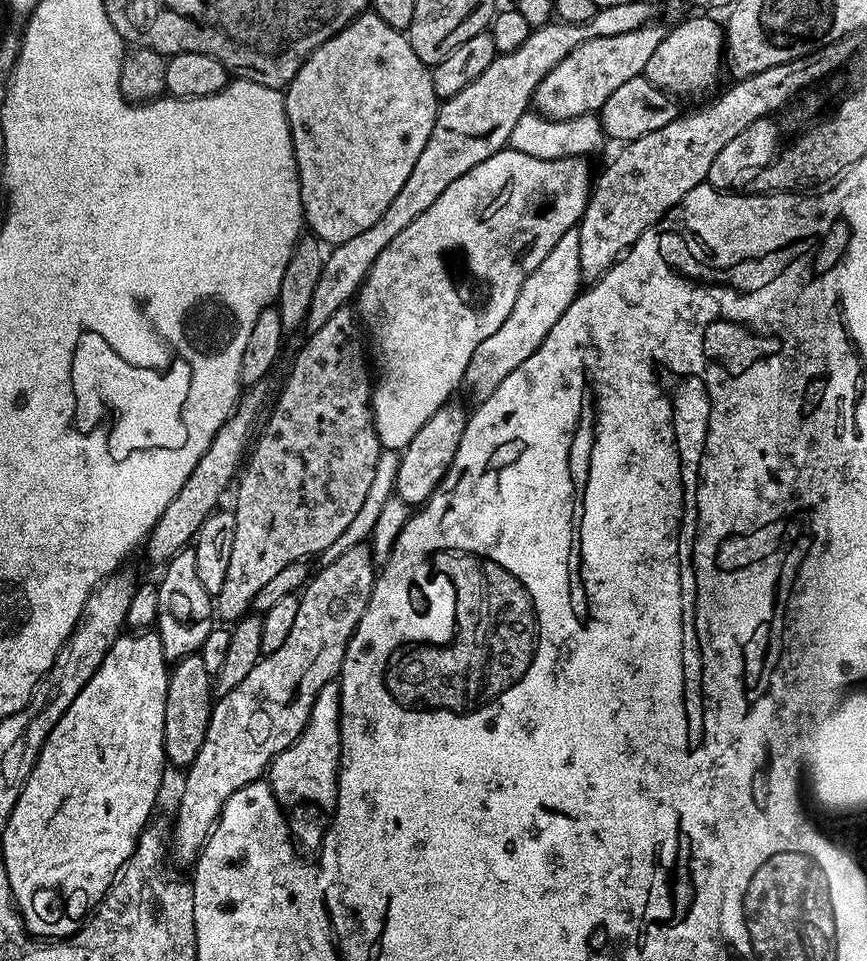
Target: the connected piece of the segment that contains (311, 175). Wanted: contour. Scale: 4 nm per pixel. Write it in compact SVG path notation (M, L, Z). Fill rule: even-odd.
M365 10L361 16L354 17L341 32L334 34L329 40L322 42L322 46L318 46L311 52L298 70L298 74L294 74L288 87L283 89L283 94L290 138L294 146L296 173L300 183L300 210L303 223L307 227L309 224L312 227L311 235L325 245L335 246L346 242L362 234L362 230L374 226L374 222L382 218L386 206L394 202L394 194L398 194L398 190L402 190L403 184L406 183L406 178L410 178L410 170L414 170L414 162L418 162L418 154L422 154L422 146L426 146L426 138L430 138L430 130L434 130L438 97L434 90L429 65L423 64L418 54L414 54L405 33L394 30L394 26L386 26L386 22L382 22L382 18L378 18L376 12Z

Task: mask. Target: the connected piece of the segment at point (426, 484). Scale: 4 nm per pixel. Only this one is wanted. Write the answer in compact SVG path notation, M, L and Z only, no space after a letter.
M446 403L437 412L430 414L422 430L418 430L418 434L414 434L414 438L410 438L410 442L400 452L394 496L400 500L401 504L405 506L425 504L442 482L444 475L450 470L470 415L469 409L466 410L456 403Z

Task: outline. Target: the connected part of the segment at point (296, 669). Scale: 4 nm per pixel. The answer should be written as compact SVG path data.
M367 543L359 544L346 550L339 558L323 565L321 572L311 577L299 593L300 605L298 618L294 618L294 627L278 650L267 653L256 663L254 670L230 690L230 694L219 697L213 703L210 714L210 726L206 730L206 742L202 742L202 750L198 750L198 758L186 769L188 777L184 780L184 789L180 792L180 801L176 804L176 821L172 824L172 840L170 836L170 856L180 864L195 865L197 855L220 817L220 811L226 806L230 794L234 794L242 786L253 784L267 773L272 759L282 750L286 750L297 740L312 713L316 695L326 686L326 682L336 680L344 661L344 651L349 638L354 634L366 606L370 602L370 594L374 590L374 582L378 575L378 565L372 559L372 550Z

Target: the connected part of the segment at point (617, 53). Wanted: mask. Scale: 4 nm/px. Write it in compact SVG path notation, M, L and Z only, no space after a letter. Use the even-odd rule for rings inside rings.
M653 22L638 30L626 34L614 34L614 38L594 38L578 46L542 82L534 93L534 108L540 115L549 120L569 120L575 116L587 116L599 113L602 102L622 86L622 82L630 82L630 78L642 76L646 62L650 62L650 54L662 42L665 34L663 27Z

